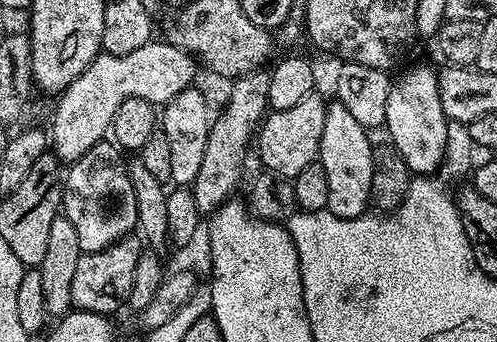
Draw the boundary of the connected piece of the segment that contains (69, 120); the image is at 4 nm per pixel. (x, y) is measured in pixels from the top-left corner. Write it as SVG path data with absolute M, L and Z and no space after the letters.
M153 40L142 44L126 56L99 53L88 67L55 99L56 111L50 125L50 146L65 164L77 162L94 144L105 141L111 131L114 112L127 98L141 98L160 108L174 100L178 92L189 89L196 78L198 62L191 54L167 40Z

